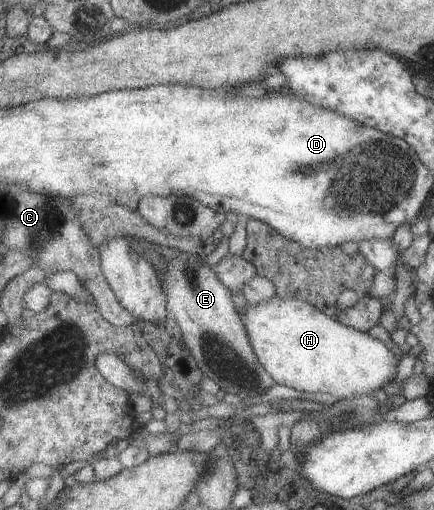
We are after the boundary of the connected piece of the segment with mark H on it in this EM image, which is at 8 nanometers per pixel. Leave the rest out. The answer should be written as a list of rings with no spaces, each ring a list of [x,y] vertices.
[[[278,294],[271,300],[261,301],[257,304],[249,304],[247,302],[247,308],[242,314],[243,324],[246,326],[249,340],[252,342],[253,348],[256,350],[257,356],[260,358],[261,364],[269,371],[269,374],[273,375],[275,382],[283,384],[288,387],[294,388],[297,391],[301,391],[306,395],[317,397],[321,399],[345,399],[355,396],[370,396],[369,392],[381,389],[384,384],[391,382],[396,373],[396,364],[398,360],[393,353],[390,353],[387,347],[383,345],[379,340],[369,337],[369,334],[353,327],[348,327],[342,322],[339,322],[336,318],[329,317],[325,312],[319,310],[313,303],[307,302],[300,298],[281,298]]]

